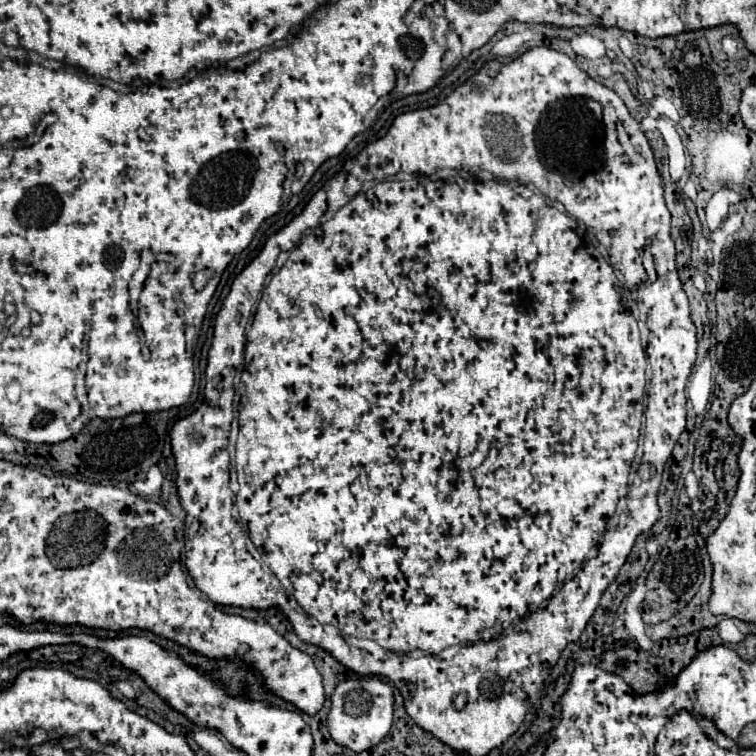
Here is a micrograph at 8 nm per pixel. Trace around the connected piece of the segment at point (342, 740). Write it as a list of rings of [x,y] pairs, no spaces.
[[[348,679],[338,683],[332,693],[332,709],[328,713],[328,729],[336,743],[352,749],[366,751],[378,745],[392,727],[394,713],[394,695],[390,685],[380,679]]]

